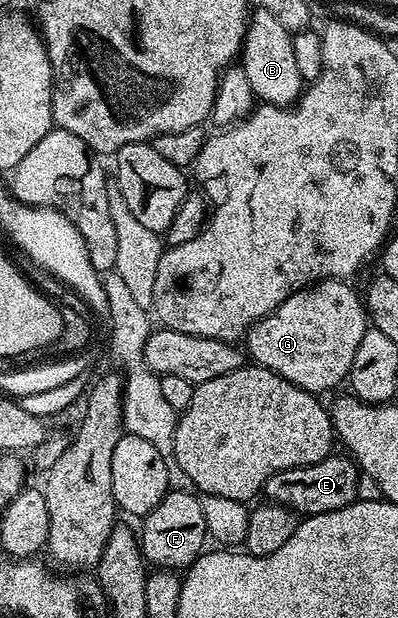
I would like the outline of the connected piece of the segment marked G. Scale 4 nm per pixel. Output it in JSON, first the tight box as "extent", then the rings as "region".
{"extent":[243,278,369,395],"region":[[[329,278],[288,297],[273,313],[256,321],[245,334],[243,345],[248,356],[256,364],[314,395],[322,395],[340,382],[342,384],[348,378],[355,350],[369,327],[364,302],[360,294],[356,294],[348,285],[342,278]]]}

